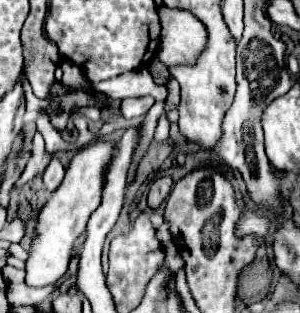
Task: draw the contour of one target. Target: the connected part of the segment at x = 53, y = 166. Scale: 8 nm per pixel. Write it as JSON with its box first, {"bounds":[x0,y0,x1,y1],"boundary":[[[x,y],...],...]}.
{"bounds":[42,157,64,191],"boundary":[[[52,157],[52,161],[48,163],[48,167],[44,171],[44,177],[42,177],[46,189],[48,191],[54,191],[60,185],[62,177],[64,177],[64,167],[62,167],[62,163],[56,157]]]}

